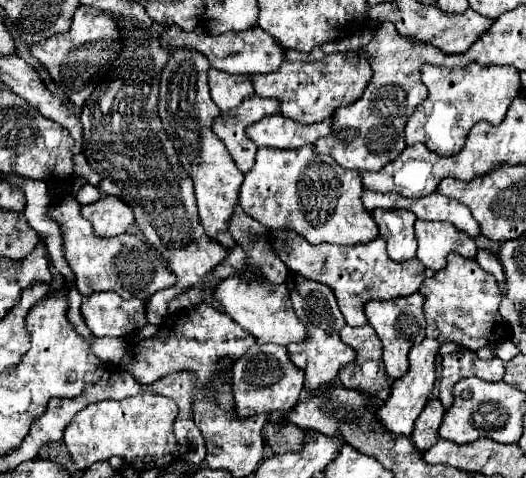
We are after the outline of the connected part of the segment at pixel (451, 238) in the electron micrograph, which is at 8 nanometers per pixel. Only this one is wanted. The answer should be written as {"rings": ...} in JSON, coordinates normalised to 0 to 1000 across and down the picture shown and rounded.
{"rings":[[[789,464],[789,490],[797,502],[793,540],[808,561],[831,569],[848,556],[856,529],[876,531],[884,540],[907,540],[903,506],[854,464]]]}

